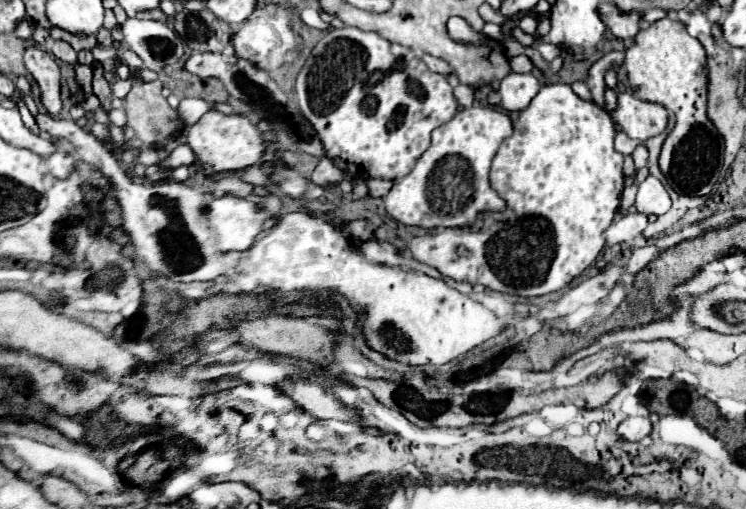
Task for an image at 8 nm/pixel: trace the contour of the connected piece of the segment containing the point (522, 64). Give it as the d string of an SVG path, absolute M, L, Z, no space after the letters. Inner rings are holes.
M525 55L511 57L509 63L511 63L511 67L513 67L515 73L531 73L531 69L533 69L533 63L531 63L529 57L525 57Z

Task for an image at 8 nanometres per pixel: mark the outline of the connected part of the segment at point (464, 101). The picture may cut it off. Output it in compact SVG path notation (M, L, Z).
M457 85L455 87L455 99L459 101L461 107L471 107L475 101L475 91L469 85Z

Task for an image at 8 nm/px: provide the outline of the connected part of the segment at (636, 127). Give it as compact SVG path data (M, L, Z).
M619 93L619 105L613 113L613 121L619 123L629 137L647 141L667 129L669 113L659 103L647 103L635 99L631 93Z

